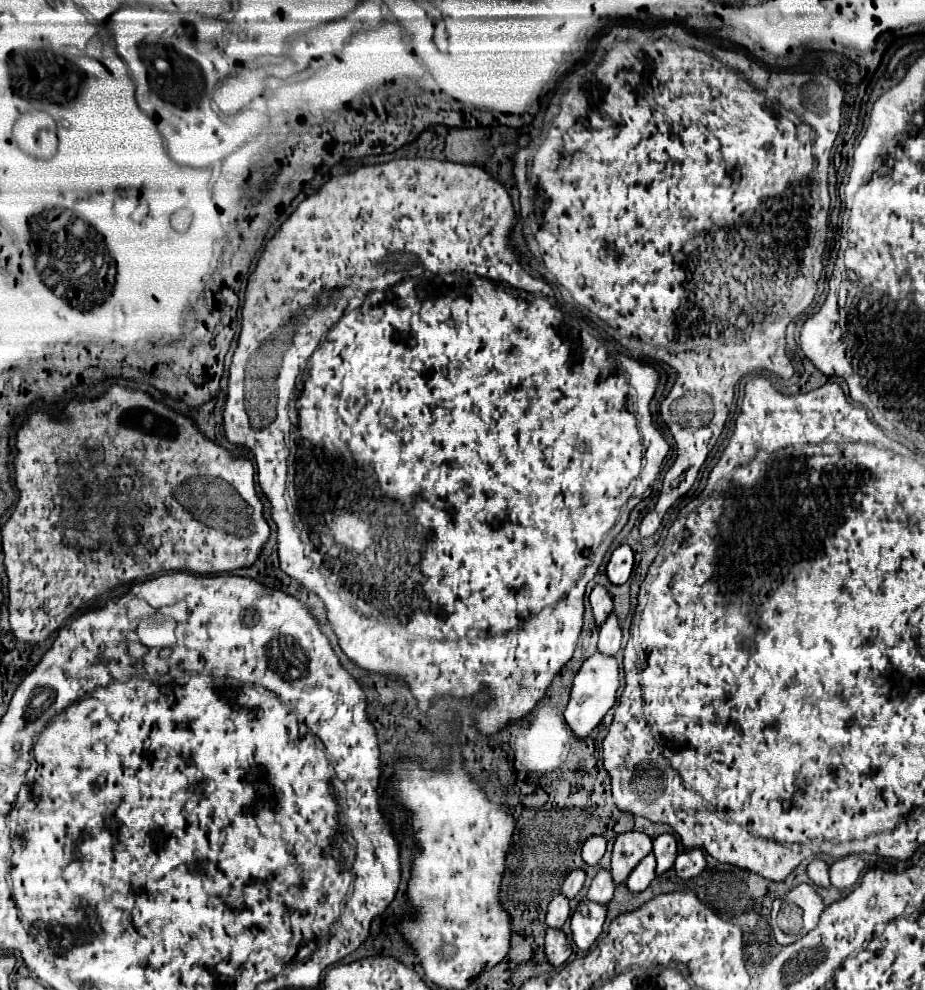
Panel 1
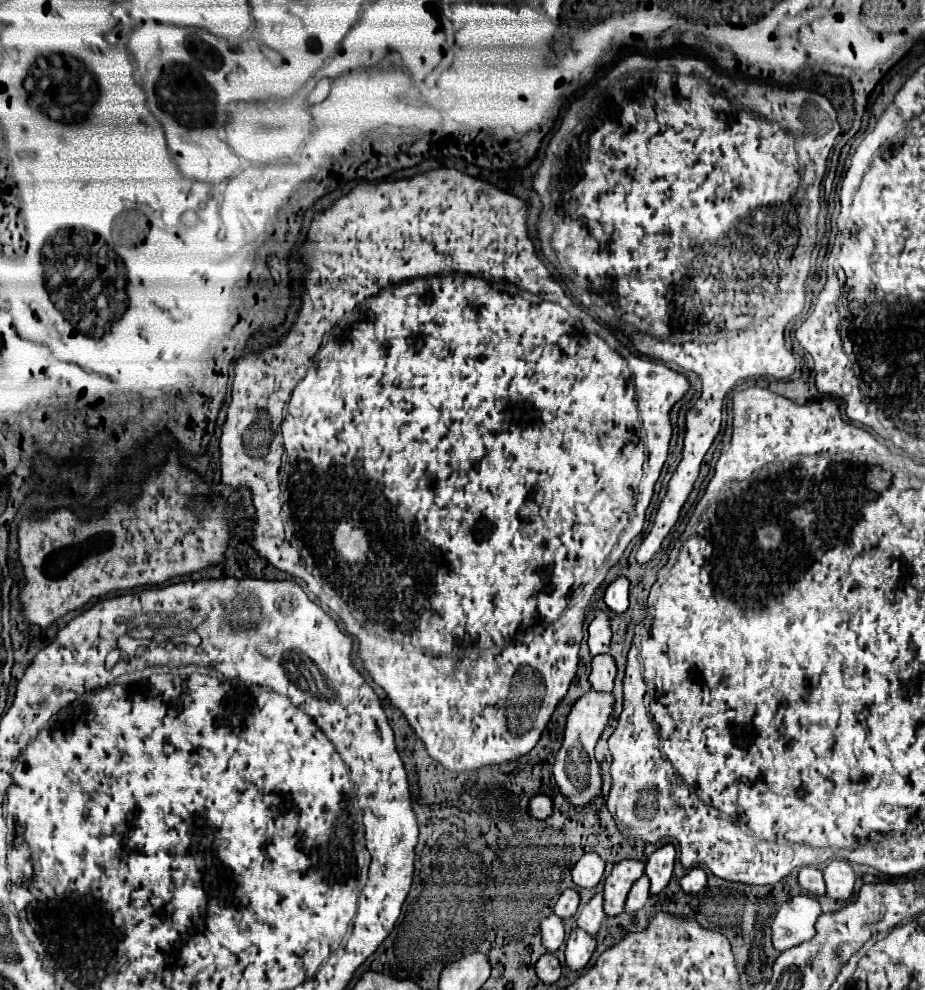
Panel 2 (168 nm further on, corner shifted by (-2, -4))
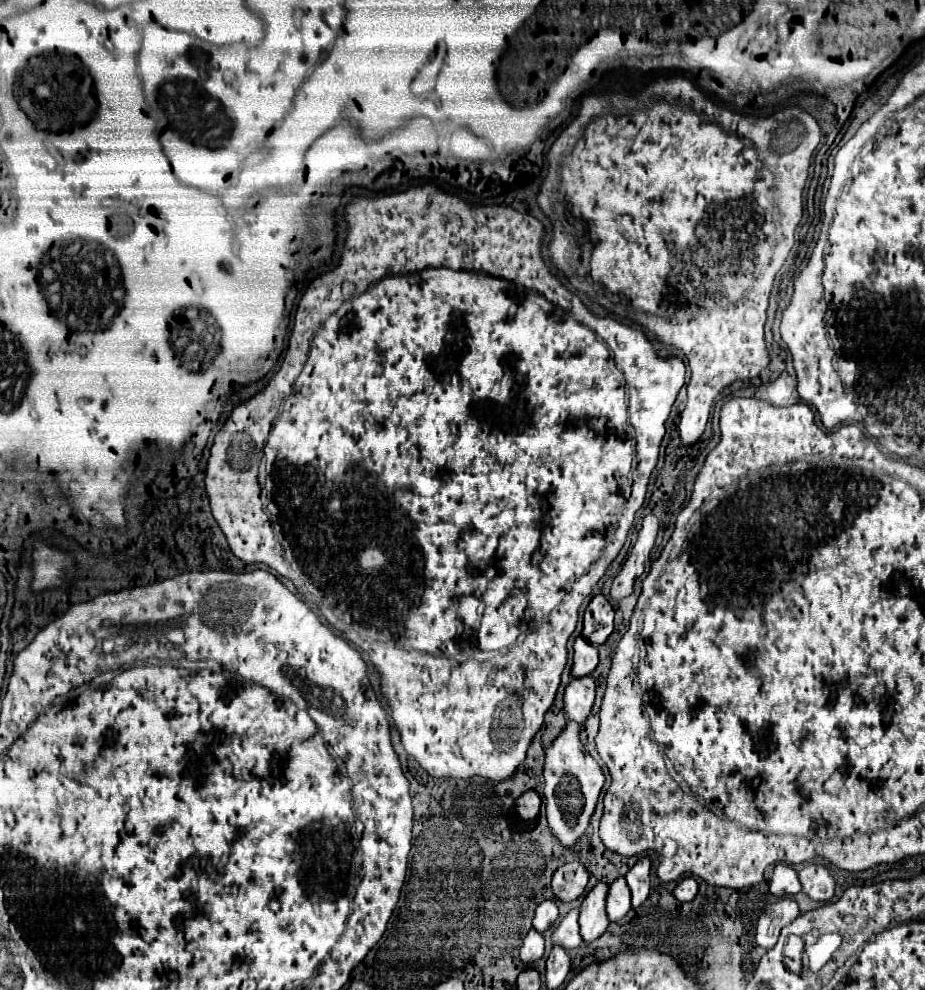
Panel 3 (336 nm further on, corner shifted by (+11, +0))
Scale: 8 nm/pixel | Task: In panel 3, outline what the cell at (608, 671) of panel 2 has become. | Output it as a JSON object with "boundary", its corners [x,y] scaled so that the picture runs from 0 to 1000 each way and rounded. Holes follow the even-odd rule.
{"boundary":[[[641,683],[617,685],[611,695],[611,723],[626,731],[632,729],[639,713],[643,709],[643,687]]]}

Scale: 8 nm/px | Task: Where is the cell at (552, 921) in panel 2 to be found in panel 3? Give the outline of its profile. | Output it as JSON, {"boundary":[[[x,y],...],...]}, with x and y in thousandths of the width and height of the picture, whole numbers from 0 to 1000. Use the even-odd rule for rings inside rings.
{"boundary":[[[578,937],[572,939],[572,943],[565,947],[565,956],[563,956],[563,964],[561,968],[565,970],[565,974],[576,974],[587,966],[587,956],[589,956],[589,947],[585,941],[581,941]]]}

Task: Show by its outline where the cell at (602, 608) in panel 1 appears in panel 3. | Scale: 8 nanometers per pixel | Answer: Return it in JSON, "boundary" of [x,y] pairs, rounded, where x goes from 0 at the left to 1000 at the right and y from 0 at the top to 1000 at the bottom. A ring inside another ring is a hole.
{"boundary":[[[624,642],[622,651],[619,651],[619,657],[622,657],[622,663],[619,663],[619,677],[617,681],[619,683],[635,683],[643,677],[645,673],[645,655],[632,644],[632,642]]]}

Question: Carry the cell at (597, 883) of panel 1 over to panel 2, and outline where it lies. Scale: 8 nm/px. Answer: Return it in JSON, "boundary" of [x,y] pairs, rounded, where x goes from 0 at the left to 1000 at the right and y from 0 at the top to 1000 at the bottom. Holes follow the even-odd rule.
{"boundary":[[[646,901],[627,921],[623,933],[625,937],[629,937],[636,943],[644,943],[649,937],[649,931],[653,929],[653,919],[651,919],[651,901]]]}

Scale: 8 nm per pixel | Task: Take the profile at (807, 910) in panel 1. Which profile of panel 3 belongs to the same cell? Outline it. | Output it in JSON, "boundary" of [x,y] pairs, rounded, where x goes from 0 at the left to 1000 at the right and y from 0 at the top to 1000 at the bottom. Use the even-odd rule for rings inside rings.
{"boundary":[[[857,907],[840,909],[818,931],[816,949],[825,958],[836,958],[840,954],[840,945],[846,935],[855,933],[864,925],[864,915]]]}

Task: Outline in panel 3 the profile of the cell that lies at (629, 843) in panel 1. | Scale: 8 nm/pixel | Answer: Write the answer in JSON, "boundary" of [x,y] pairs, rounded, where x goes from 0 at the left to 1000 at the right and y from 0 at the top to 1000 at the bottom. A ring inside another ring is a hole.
{"boundary":[[[645,891],[628,913],[626,935],[628,935],[628,945],[635,954],[648,947],[658,935],[658,927],[654,921],[656,901],[658,901],[658,891]]]}

